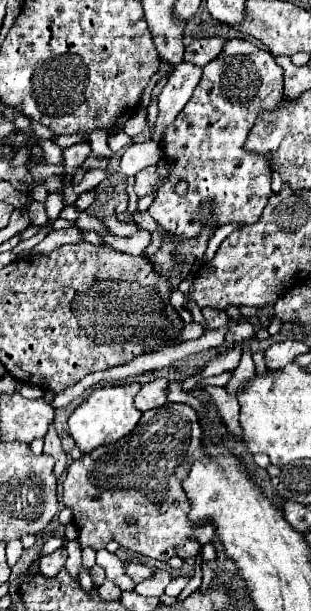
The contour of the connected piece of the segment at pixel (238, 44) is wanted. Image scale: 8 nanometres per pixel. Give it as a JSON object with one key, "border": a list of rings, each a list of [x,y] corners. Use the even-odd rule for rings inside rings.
{"border":[[[230,38],[224,42],[222,52],[218,58],[208,62],[202,72],[202,80],[196,86],[192,98],[184,106],[184,110],[178,114],[178,118],[166,128],[164,138],[160,142],[160,148],[164,152],[164,158],[168,162],[168,176],[160,190],[156,192],[148,214],[166,230],[184,238],[196,238],[204,226],[200,224],[204,210],[202,204],[208,204],[208,214],[218,222],[214,228],[222,224],[236,222],[240,226],[258,222],[272,190],[270,190],[270,162],[264,156],[258,156],[252,150],[246,150],[246,138],[262,110],[276,110],[284,104],[282,98],[282,68],[276,64],[274,56],[268,50],[258,48],[250,40]],[[178,180],[188,182],[188,194],[178,196],[174,192],[174,186]]]}

